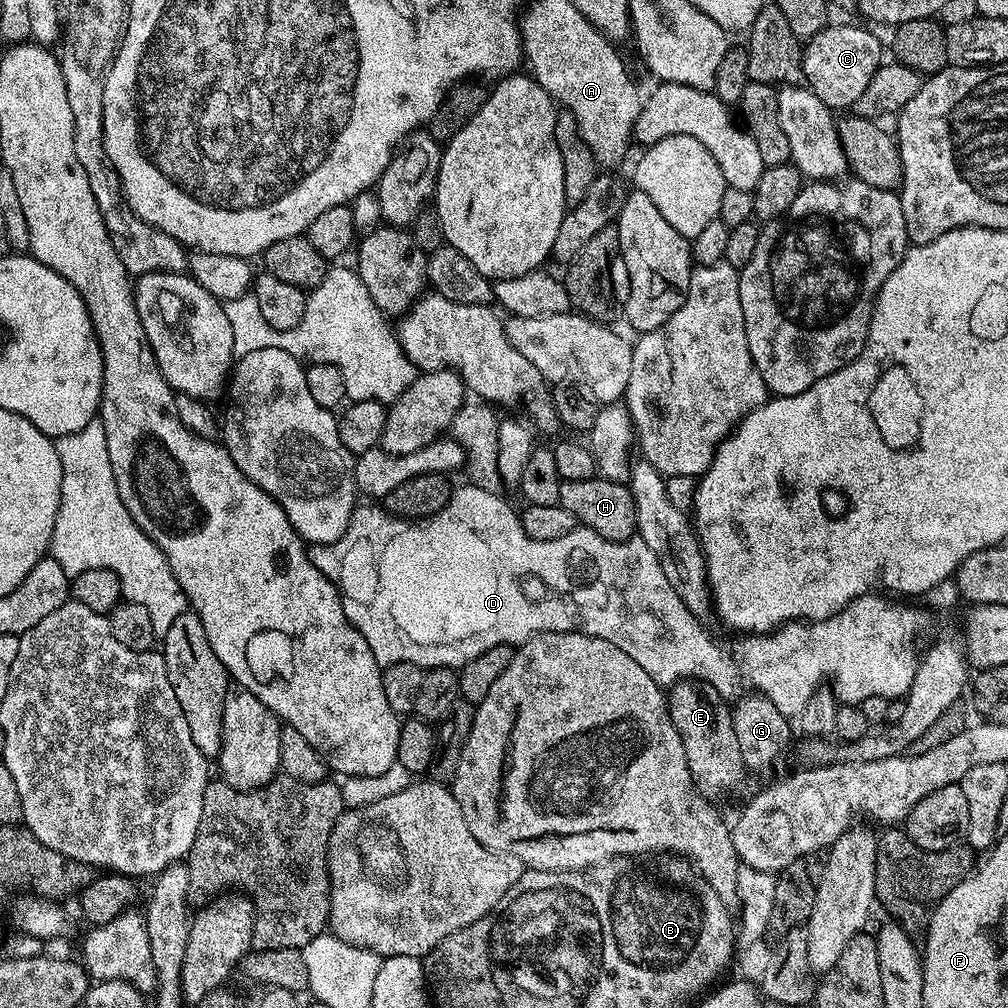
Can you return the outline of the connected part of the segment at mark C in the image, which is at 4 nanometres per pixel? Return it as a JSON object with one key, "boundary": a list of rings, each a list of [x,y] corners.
{"boundary":[[[832,22],[803,45],[806,87],[818,94],[818,98],[822,98],[824,105],[830,109],[851,109],[855,106],[881,66],[880,40],[871,32],[873,29],[868,28]]]}

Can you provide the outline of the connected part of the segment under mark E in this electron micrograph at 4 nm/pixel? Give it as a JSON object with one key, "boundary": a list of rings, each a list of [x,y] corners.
{"boundary":[[[681,680],[667,689],[668,713],[682,738],[686,762],[690,766],[692,781],[703,796],[716,798],[732,792],[746,776],[742,750],[734,734],[733,709],[714,686],[703,682]]]}

